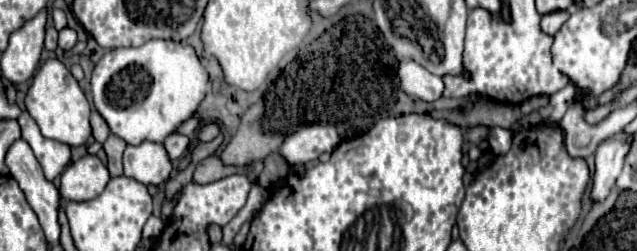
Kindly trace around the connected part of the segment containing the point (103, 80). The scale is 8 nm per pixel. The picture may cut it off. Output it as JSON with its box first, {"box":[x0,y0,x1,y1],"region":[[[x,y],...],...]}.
{"box":[92,39,208,145],"region":[[[152,39],[140,47],[112,49],[104,53],[92,73],[92,99],[96,111],[104,117],[110,131],[124,139],[128,145],[140,145],[142,141],[164,143],[168,135],[176,133],[176,129],[198,111],[198,105],[206,97],[208,83],[208,71],[202,67],[196,51],[190,45]]]}

